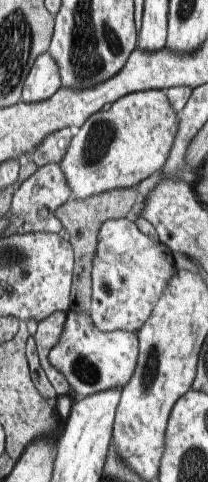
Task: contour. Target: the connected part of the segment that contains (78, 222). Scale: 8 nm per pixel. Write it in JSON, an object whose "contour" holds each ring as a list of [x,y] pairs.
{"contour":[[[135,188],[114,190],[89,197],[85,200],[73,200],[71,198],[55,211],[55,218],[59,219],[63,228],[67,229],[71,239],[72,249],[77,249],[77,281],[72,281],[73,297],[77,297],[77,305],[73,305],[73,312],[89,313],[92,305],[92,264],[96,257],[99,245],[99,234],[103,225],[109,220],[128,218],[129,211],[139,199]]]}

